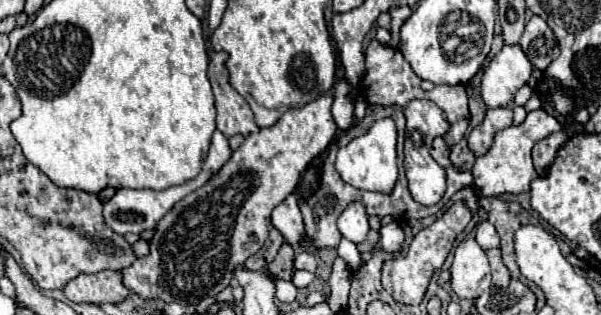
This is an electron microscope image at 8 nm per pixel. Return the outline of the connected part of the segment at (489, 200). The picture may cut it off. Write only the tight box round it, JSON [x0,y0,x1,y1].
[479,197,537,281]

